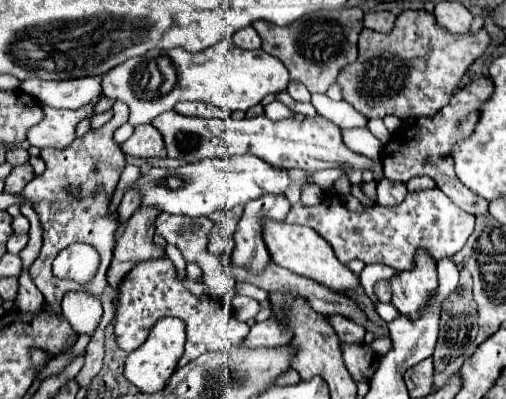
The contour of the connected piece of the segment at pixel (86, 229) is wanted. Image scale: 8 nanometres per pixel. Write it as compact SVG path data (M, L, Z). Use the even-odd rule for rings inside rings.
M115 102L113 106L113 118L101 128L101 130L89 130L85 136L73 140L67 148L41 148L41 160L45 162L45 172L37 178L33 178L25 190L23 190L23 200L29 200L37 214L41 216L41 224L45 226L45 236L43 236L43 248L37 256L37 260L31 264L29 272L41 294L45 296L47 304L53 308L51 313L61 314L61 301L65 292L84 291L89 294L97 294L101 300L111 298L111 288L107 282L107 268L113 258L113 246L115 246L115 232L119 230L119 220L117 214L109 216L109 198L113 196L119 176L125 168L125 154L121 152L119 144L113 140L113 132L127 122L129 118L129 108L125 102ZM65 186L79 186L83 196L81 198L71 198L63 188ZM73 243L91 244L97 248L100 264L97 274L89 282L81 285L79 282L63 281L55 278L51 272L51 264L55 256Z

